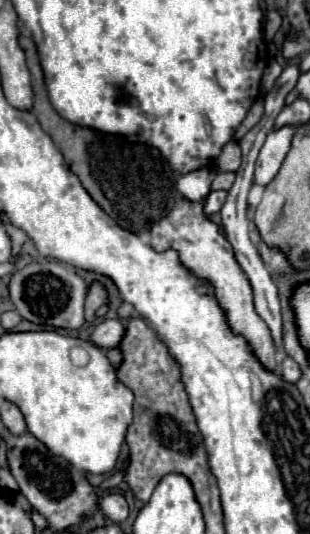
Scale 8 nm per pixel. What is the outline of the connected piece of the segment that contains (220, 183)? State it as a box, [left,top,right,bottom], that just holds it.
[212,172,234,190]

